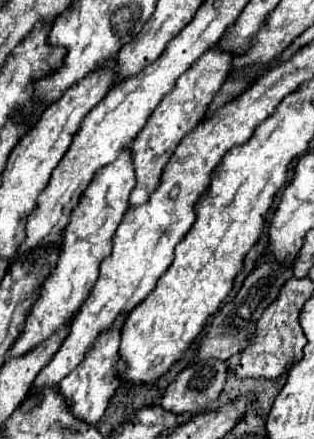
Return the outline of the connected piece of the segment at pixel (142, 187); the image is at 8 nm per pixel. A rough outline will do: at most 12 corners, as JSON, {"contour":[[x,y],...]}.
{"contour":[[215,47],[181,75],[131,143],[139,207],[231,69]]}

